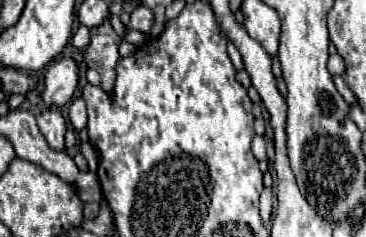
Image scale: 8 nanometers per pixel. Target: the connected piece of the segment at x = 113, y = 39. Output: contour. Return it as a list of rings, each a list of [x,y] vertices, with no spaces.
[[[105,21],[99,27],[91,29],[91,45],[85,51],[85,61],[91,69],[99,71],[103,91],[115,87],[115,65],[119,61],[119,35],[113,31],[111,23]]]

